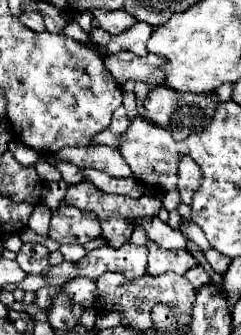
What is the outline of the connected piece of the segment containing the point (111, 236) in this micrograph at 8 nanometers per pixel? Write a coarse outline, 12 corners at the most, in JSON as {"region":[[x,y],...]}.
{"region":[[86,180],[66,204],[98,214],[102,238],[118,248],[134,220],[158,216],[160,198],[106,194]]}

